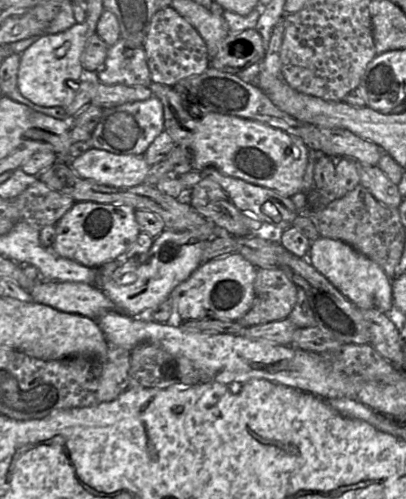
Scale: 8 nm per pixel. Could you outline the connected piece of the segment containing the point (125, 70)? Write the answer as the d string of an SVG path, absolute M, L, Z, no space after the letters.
M121 37L109 47L106 59L95 72L94 77L106 85L149 86L152 83L143 47Z

